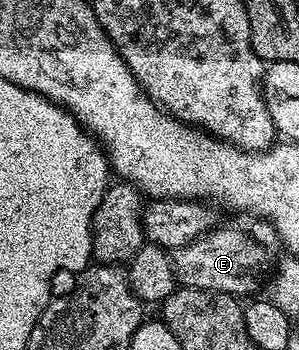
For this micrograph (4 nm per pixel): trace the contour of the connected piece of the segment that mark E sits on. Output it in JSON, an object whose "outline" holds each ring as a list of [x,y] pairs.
{"outline":[[[218,227],[191,243],[182,246],[172,254],[173,276],[186,289],[210,289],[216,293],[242,295],[257,285],[261,268],[268,263],[266,246],[253,240],[248,232],[241,229]]]}

